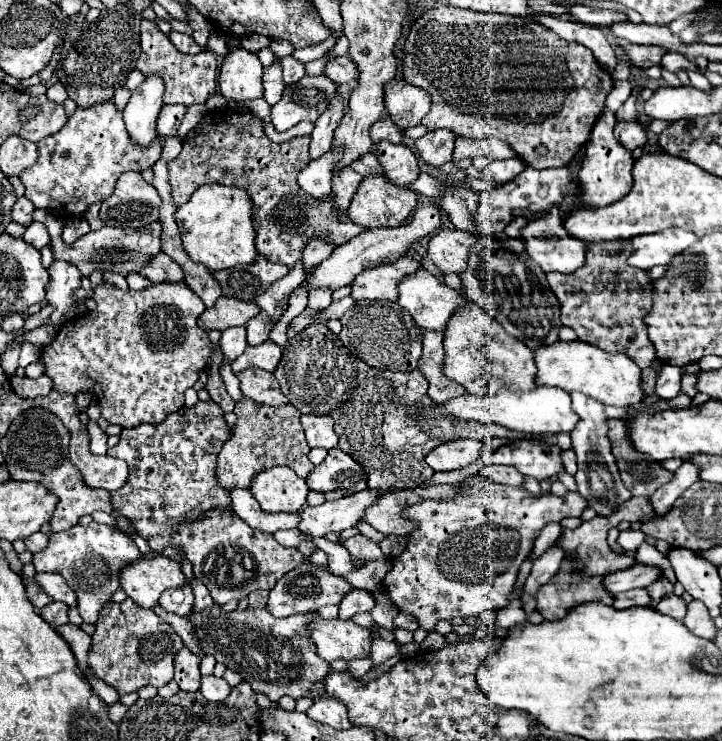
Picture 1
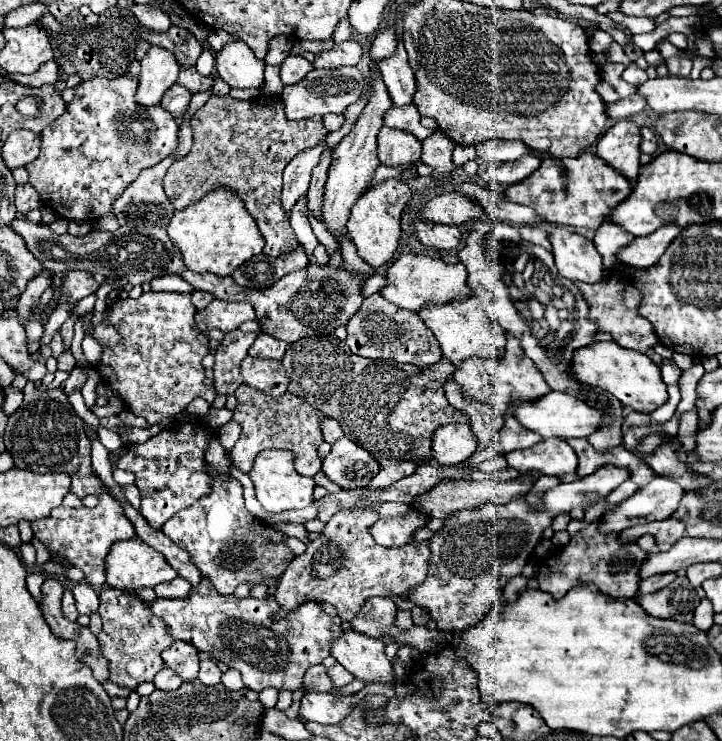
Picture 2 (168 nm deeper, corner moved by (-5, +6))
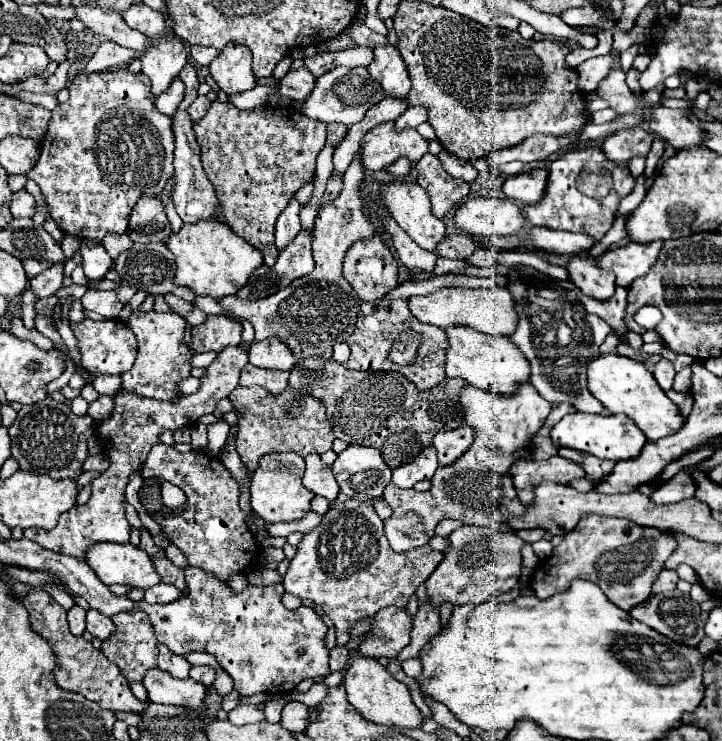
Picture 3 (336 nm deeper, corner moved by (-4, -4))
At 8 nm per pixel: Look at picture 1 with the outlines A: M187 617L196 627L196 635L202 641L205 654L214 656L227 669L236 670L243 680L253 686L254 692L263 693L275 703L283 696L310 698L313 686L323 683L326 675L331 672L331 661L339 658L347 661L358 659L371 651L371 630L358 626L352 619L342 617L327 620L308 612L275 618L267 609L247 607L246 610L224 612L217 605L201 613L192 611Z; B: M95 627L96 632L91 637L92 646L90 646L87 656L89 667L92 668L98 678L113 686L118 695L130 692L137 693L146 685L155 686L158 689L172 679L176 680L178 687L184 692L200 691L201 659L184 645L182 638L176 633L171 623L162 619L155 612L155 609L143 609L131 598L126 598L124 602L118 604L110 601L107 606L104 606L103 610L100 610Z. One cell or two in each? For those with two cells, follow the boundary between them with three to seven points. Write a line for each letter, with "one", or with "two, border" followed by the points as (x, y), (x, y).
A: two, border (314, 616), (305, 626), (306, 633), (313, 642), (316, 652), (329, 663)
B: two, border (184, 645), (173, 658), (173, 678)

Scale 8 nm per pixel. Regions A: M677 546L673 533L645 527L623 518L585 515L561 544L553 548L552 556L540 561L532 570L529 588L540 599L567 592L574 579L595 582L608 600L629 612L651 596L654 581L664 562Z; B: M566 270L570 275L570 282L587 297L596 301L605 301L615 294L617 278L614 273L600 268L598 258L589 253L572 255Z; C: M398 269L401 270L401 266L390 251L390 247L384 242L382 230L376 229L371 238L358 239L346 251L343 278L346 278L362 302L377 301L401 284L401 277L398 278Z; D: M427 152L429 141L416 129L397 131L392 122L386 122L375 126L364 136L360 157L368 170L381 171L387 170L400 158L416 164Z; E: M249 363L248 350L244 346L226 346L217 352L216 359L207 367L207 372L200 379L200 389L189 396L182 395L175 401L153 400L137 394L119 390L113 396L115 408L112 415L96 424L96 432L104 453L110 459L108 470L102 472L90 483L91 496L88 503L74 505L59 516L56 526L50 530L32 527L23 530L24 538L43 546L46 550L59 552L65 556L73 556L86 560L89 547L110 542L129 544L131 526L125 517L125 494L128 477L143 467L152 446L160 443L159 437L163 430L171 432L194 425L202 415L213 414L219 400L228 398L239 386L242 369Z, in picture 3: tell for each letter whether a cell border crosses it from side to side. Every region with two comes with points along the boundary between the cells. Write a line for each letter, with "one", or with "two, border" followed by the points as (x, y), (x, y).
A: one
B: one
C: one
D: one
E: one

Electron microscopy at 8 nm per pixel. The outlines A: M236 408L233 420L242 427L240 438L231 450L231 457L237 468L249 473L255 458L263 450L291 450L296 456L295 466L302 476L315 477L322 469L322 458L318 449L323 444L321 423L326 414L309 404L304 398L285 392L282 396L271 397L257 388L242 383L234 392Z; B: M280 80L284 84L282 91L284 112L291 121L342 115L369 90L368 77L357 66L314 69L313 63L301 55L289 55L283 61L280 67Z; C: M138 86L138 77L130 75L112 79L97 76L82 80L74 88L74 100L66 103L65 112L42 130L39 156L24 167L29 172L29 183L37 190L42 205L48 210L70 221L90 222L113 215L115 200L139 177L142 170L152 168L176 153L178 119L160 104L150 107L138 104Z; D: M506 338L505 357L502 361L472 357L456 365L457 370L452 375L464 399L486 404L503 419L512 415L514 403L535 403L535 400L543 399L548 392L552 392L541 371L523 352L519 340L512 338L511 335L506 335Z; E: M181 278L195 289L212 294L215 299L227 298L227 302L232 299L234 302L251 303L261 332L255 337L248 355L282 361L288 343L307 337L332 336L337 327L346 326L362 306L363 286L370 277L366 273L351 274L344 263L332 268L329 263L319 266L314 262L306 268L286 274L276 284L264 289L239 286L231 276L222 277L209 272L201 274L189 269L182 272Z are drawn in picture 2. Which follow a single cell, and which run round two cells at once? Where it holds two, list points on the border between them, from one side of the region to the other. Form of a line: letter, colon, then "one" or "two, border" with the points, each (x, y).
A: one
B: two, border (314, 69), (309, 71), (299, 81), (284, 86)
C: one
D: one
E: two, border (261, 332), (269, 333), (287, 343)

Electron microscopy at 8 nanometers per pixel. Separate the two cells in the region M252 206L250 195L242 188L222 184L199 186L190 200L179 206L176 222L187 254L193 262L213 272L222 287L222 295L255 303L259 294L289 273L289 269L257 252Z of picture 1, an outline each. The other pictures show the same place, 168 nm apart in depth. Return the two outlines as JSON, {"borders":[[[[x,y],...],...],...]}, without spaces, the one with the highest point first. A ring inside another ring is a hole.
{"borders":[[[[222,184],[199,186],[190,200],[176,211],[182,244],[191,260],[206,266],[213,273],[254,262],[258,252],[252,206],[250,195],[242,188]]],[[[258,253],[251,264],[214,271],[213,275],[222,287],[223,296],[255,303],[259,294],[266,292],[286,273],[289,273],[288,266],[267,260]]]]}

